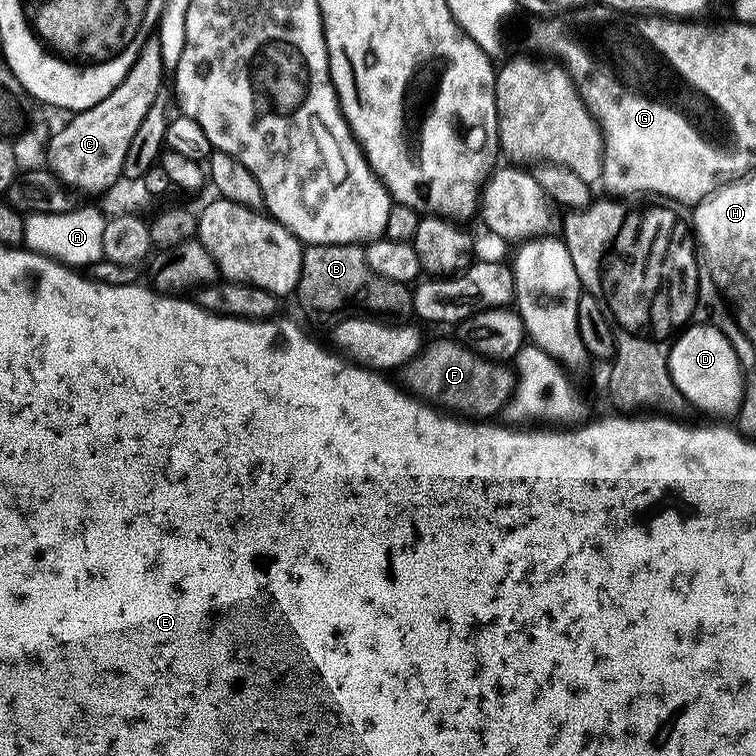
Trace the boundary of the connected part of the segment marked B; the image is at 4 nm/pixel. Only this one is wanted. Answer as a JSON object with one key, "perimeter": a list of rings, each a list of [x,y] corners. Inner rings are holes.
{"perimeter":[[[309,244],[302,254],[302,270],[296,283],[294,300],[312,320],[331,325],[337,320],[366,316],[385,322],[408,322],[413,319],[412,288],[402,282],[390,282],[374,274],[366,263],[359,244]]]}

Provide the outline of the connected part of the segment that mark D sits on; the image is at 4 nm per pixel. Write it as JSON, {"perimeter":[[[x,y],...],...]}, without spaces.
{"perimeter":[[[715,323],[695,324],[685,328],[672,344],[668,355],[670,374],[674,378],[678,390],[682,390],[682,394],[688,399],[689,405],[693,409],[701,408],[702,411],[709,412],[712,416],[735,417],[739,413],[740,403],[744,397],[744,372],[738,349],[722,335]]]}

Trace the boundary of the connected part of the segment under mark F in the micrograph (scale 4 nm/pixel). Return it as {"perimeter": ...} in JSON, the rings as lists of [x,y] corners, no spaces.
{"perimeter":[[[436,340],[432,345],[421,347],[412,360],[404,364],[403,387],[415,399],[435,406],[448,414],[460,418],[475,418],[484,422],[496,411],[507,405],[516,384],[513,369],[507,363],[487,360],[478,356],[470,348],[452,340]]]}

